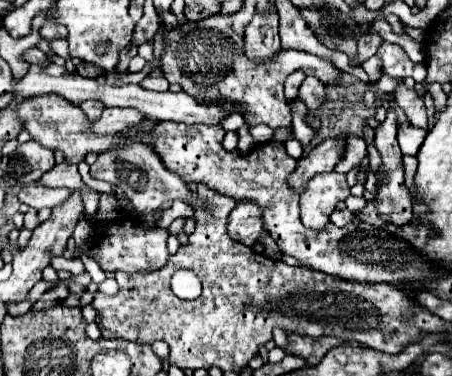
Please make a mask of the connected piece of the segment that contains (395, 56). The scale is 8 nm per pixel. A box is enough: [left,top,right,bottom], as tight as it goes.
[376,41,426,83]

